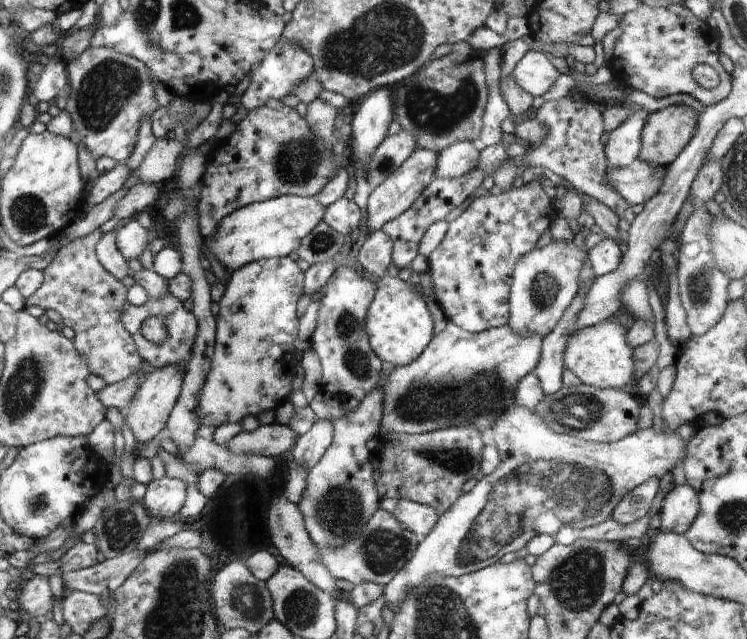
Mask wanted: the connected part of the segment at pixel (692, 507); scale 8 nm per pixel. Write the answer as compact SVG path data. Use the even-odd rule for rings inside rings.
M688 484L672 487L663 498L659 508L660 530L684 535L699 511L696 491Z

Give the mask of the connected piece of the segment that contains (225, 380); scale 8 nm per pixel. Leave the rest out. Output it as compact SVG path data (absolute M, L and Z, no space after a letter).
M290 257L267 258L241 266L230 273L225 292L219 302L220 311L215 318L215 353L202 390L199 392L199 423L218 428L228 423L237 423L246 416L275 410L286 402L292 390L292 382L301 369L294 340L298 336L299 318L296 304L303 292L304 272Z

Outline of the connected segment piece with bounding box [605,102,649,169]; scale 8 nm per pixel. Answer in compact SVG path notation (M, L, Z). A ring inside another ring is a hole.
M627 104L631 105L631 115L611 132L605 144L605 157L610 169L627 167L639 158L642 129L649 112Z

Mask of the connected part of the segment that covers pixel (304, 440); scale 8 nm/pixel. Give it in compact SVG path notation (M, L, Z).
M318 418L306 434L297 438L290 456L296 463L312 468L324 456L332 442L333 434L331 421Z

